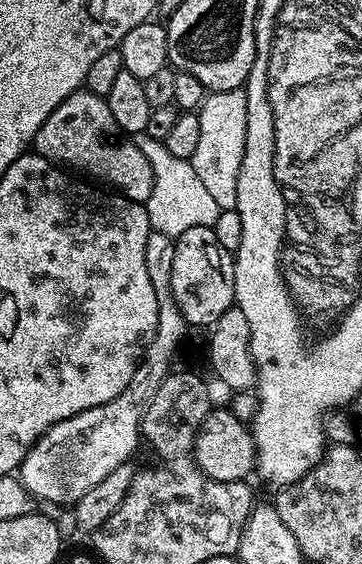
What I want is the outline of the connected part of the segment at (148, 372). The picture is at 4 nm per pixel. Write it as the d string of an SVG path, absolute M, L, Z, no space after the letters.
M175 300L171 303L175 315L163 315L163 307L157 306L157 329L143 349L143 358L133 373L129 385L113 401L85 409L65 421L57 421L30 449L17 468L17 477L25 485L32 500L44 499L47 503L74 505L93 485L109 477L117 465L128 462L131 454L141 447L143 414L153 401L153 393L161 389L161 381L171 374L171 358L179 351L183 338L189 332L189 324Z

